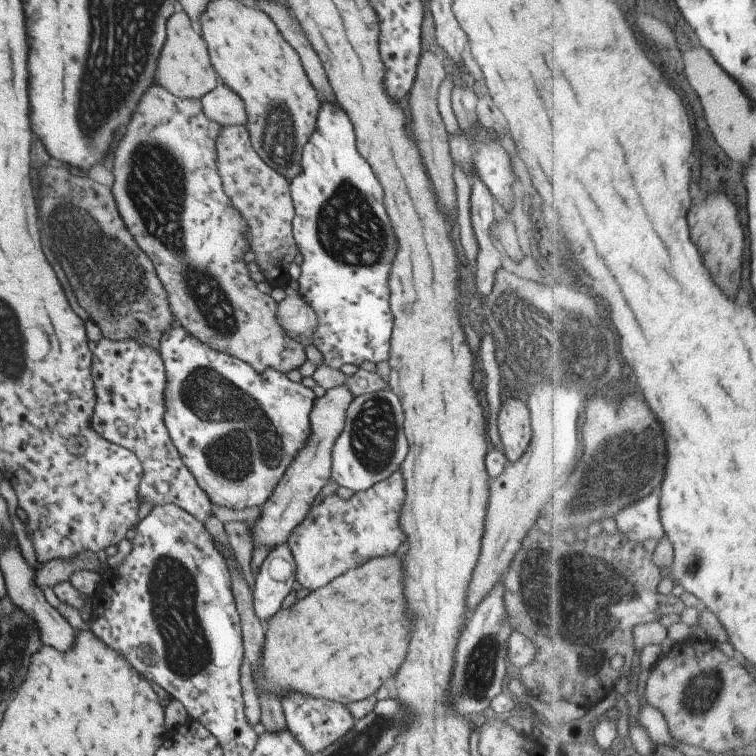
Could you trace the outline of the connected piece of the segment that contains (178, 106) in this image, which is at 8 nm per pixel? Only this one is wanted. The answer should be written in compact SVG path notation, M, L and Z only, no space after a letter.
M154 84L142 96L142 100L140 100L140 104L137 106L136 114L133 114L133 117L126 125L126 134L118 142L118 146L114 151L114 164L111 170L115 178L112 187L113 195L127 229L133 234L138 246L154 263L157 277L166 289L170 310L175 316L176 324L180 324L192 336L206 343L210 348L247 362L260 375L268 367L275 368L281 373L289 373L294 369L299 369L306 362L305 346L290 338L288 333L280 326L280 323L277 321L277 302L270 295L262 293L256 287L257 283L252 279L250 271L248 271L248 263L244 261L244 254L250 250L249 242L245 235L245 233L249 232L249 226L247 220L243 219L243 216L235 210L230 197L226 194L217 165L216 141L223 128L224 126L210 120L210 117L204 114L200 99L181 99L167 91L162 85Z

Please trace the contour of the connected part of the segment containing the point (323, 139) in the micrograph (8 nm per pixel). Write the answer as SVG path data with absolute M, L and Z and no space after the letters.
M320 97L317 123L301 154L301 169L289 183L295 215L293 235L303 256L299 295L315 310L317 327L313 344L322 352L324 365L339 369L342 364L389 360L393 314L389 307L388 272L396 254L396 238L382 202L382 188L356 150L356 134L342 105Z

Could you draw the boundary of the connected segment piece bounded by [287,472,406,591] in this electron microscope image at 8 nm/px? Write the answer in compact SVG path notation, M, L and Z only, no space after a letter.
M394 472L394 476L391 474L370 488L356 491L348 500L337 493L326 494L320 504L310 507L306 518L289 534L287 543L295 560L296 580L313 591L370 558L398 552L398 546L406 542L406 534L402 534L404 530L398 524L402 500L402 472Z

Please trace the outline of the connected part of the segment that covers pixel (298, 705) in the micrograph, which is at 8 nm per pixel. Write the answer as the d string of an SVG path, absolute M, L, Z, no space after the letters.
M290 691L281 698L281 705L285 712L288 730L303 744L305 751L314 754L323 751L336 740L341 739L356 722L346 706L328 700L303 695L296 691Z

